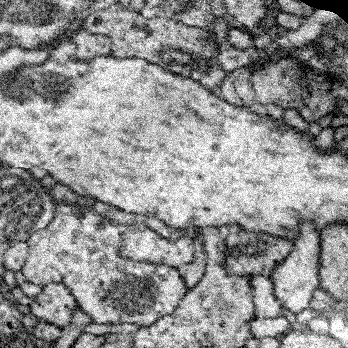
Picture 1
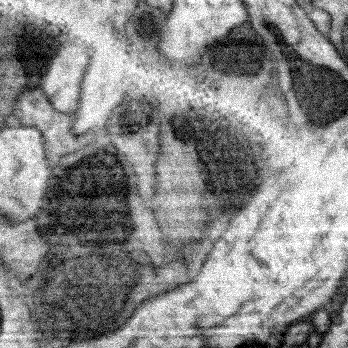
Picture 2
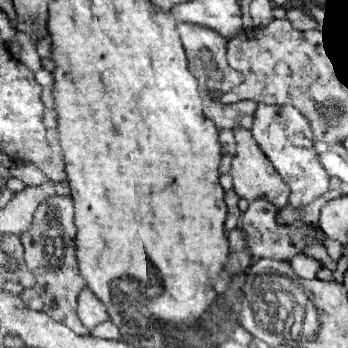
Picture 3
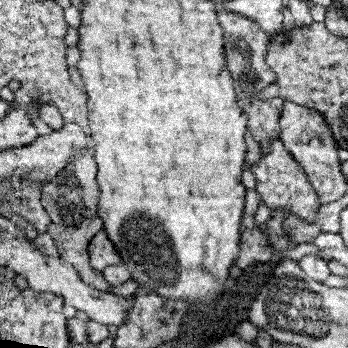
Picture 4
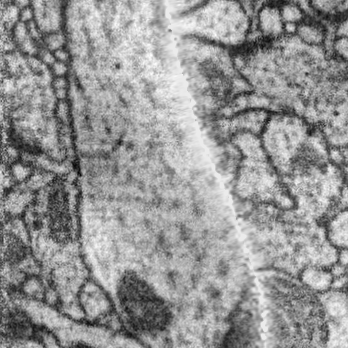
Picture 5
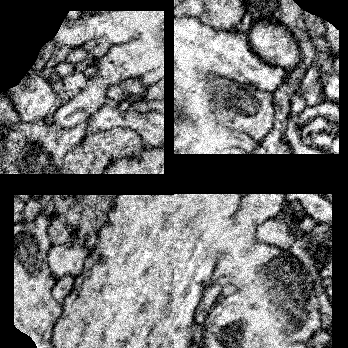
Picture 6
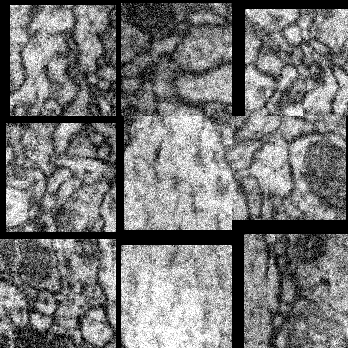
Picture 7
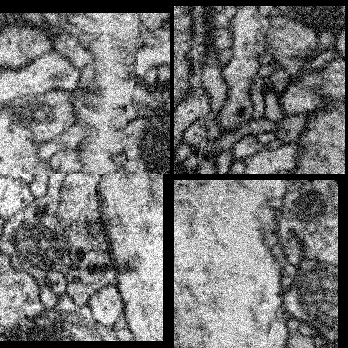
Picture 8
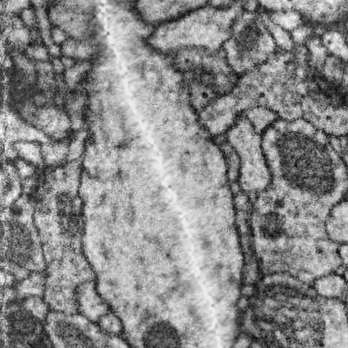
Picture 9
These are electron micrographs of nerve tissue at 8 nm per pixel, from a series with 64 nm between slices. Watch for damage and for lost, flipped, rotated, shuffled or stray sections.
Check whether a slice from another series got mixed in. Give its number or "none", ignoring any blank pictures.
2

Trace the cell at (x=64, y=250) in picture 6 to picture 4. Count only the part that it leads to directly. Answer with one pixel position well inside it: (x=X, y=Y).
(x=102, y=253)

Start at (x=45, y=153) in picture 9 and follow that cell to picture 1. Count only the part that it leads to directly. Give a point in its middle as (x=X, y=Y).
(x=240, y=78)

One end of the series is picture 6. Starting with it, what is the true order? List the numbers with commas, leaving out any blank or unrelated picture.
6, 8, 7, 9, 1, 5, 3, 4

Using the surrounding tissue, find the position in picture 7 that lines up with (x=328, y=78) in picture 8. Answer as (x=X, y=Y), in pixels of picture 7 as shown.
(x=164, y=88)

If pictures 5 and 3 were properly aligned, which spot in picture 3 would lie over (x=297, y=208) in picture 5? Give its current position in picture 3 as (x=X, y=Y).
(x=291, y=198)

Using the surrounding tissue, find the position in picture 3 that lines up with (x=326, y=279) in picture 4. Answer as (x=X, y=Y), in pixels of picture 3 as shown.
(x=310, y=275)

